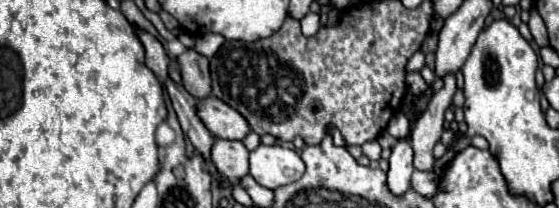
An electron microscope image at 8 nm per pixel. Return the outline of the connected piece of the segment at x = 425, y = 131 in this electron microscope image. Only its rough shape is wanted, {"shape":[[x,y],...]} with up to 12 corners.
{"shape":[[453,74],[411,124],[413,166],[431,172],[447,147],[443,114],[457,92]]}

